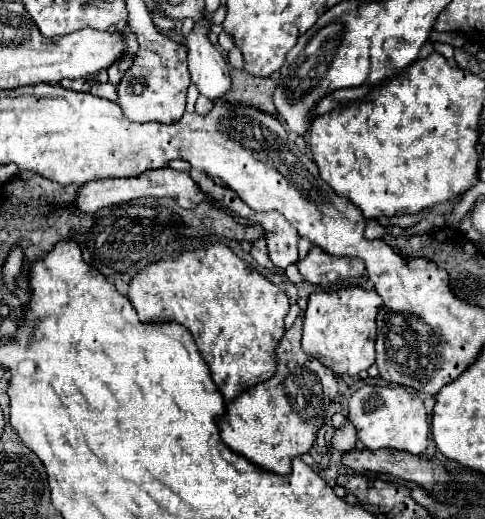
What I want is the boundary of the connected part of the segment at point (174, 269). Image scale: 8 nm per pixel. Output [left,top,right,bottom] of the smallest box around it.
[128,242,290,402]

